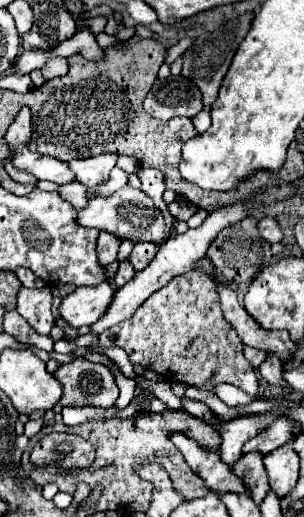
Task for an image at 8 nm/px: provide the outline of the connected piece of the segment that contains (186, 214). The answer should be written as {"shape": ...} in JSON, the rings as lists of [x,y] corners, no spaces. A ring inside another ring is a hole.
{"shape":[[[174,201],[168,205],[168,210],[173,217],[178,217],[179,221],[187,221],[199,210],[199,207],[189,202]]]}

